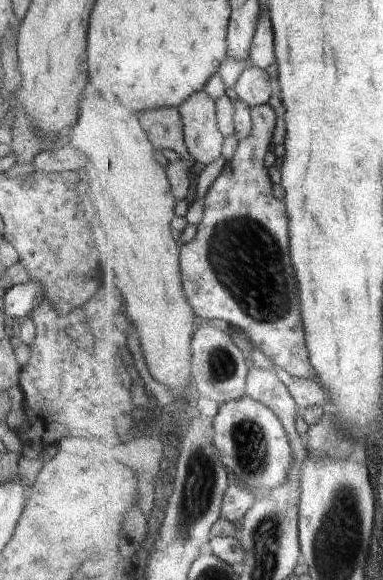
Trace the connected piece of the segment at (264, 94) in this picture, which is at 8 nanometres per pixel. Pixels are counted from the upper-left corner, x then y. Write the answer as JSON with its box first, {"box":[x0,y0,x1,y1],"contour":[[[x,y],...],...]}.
{"box":[235,65,273,107],"contour":[[[250,65],[235,87],[239,98],[252,107],[269,104],[273,98],[273,82],[267,70]]]}

